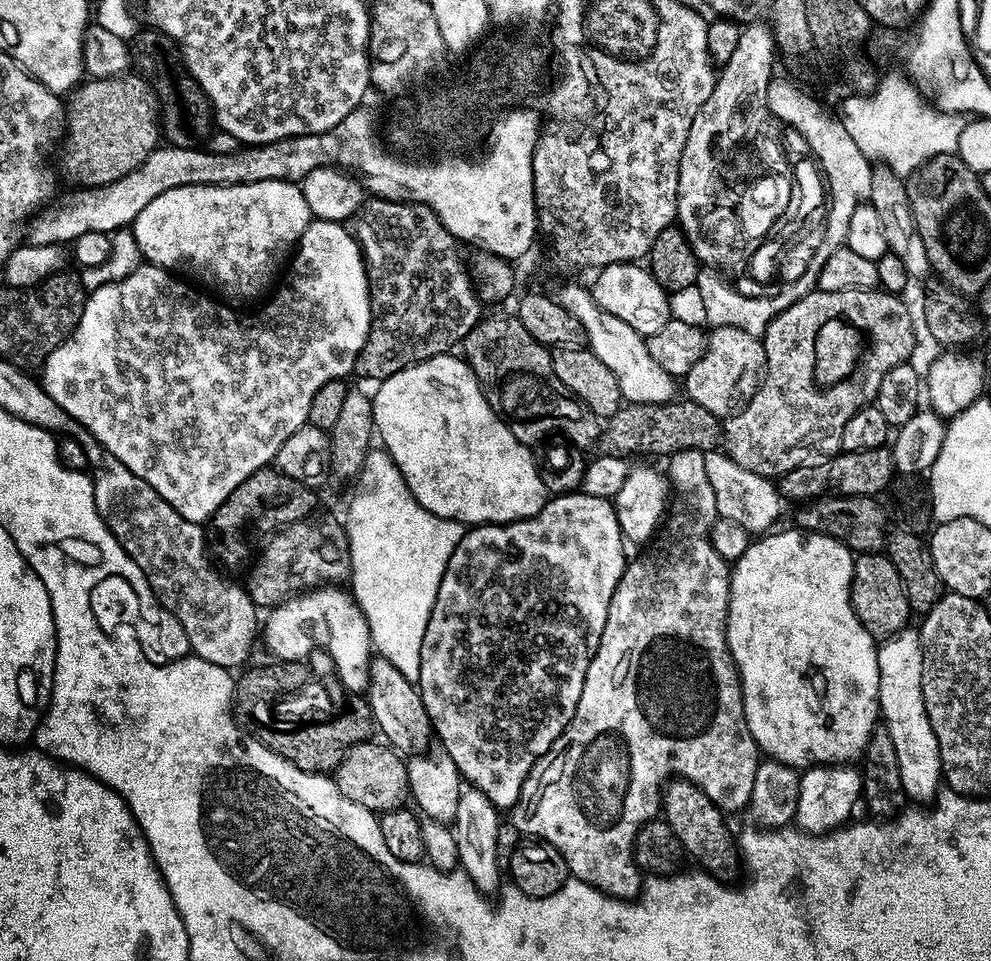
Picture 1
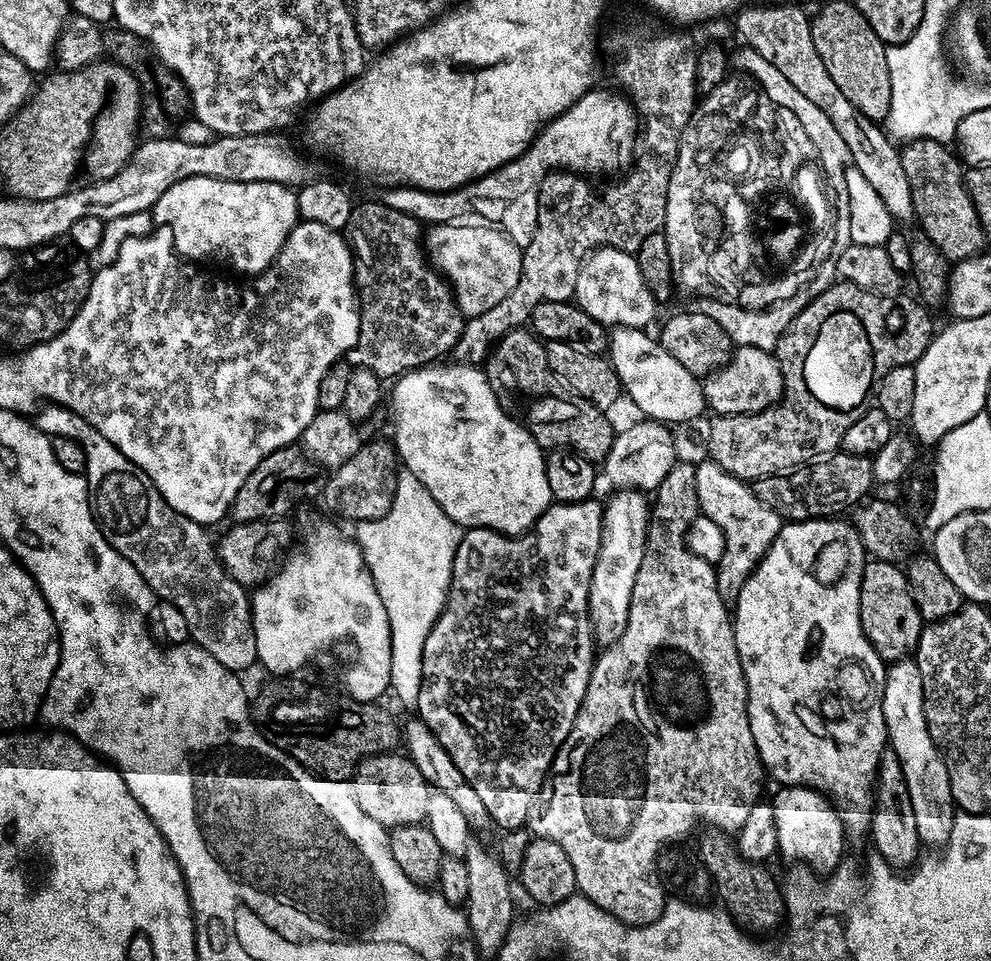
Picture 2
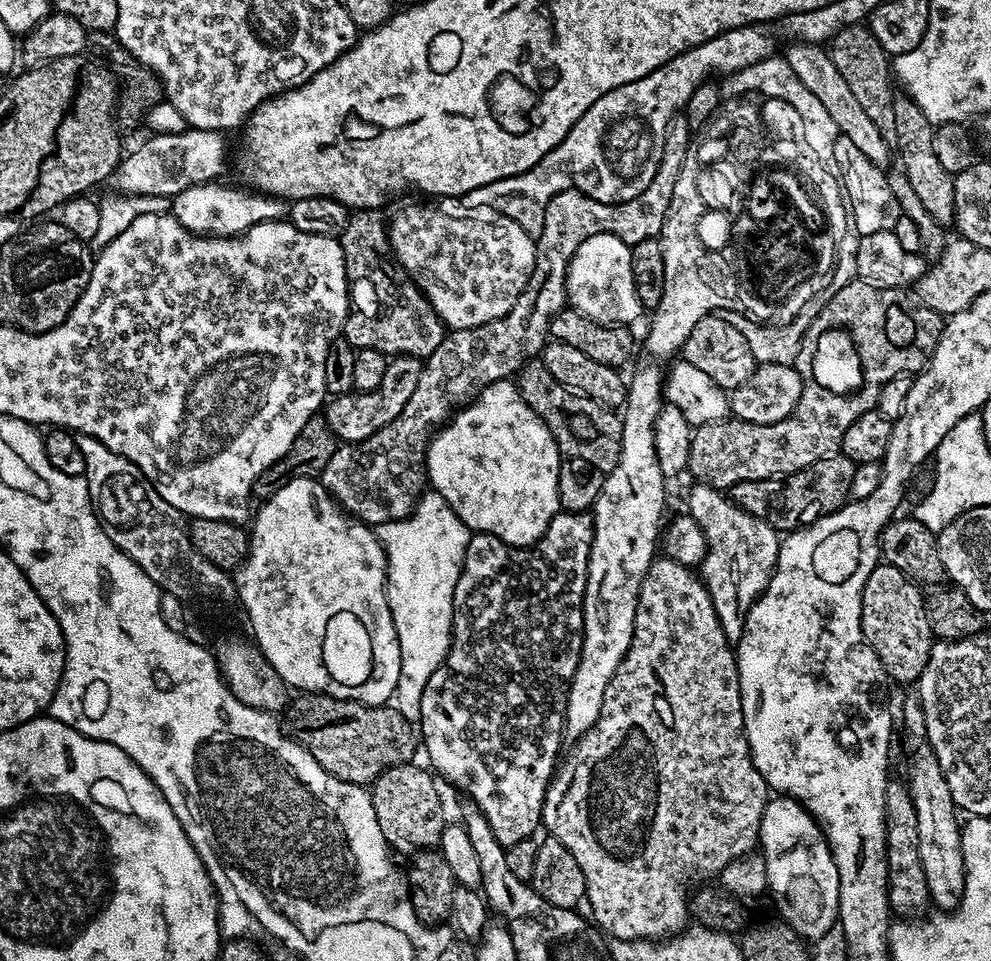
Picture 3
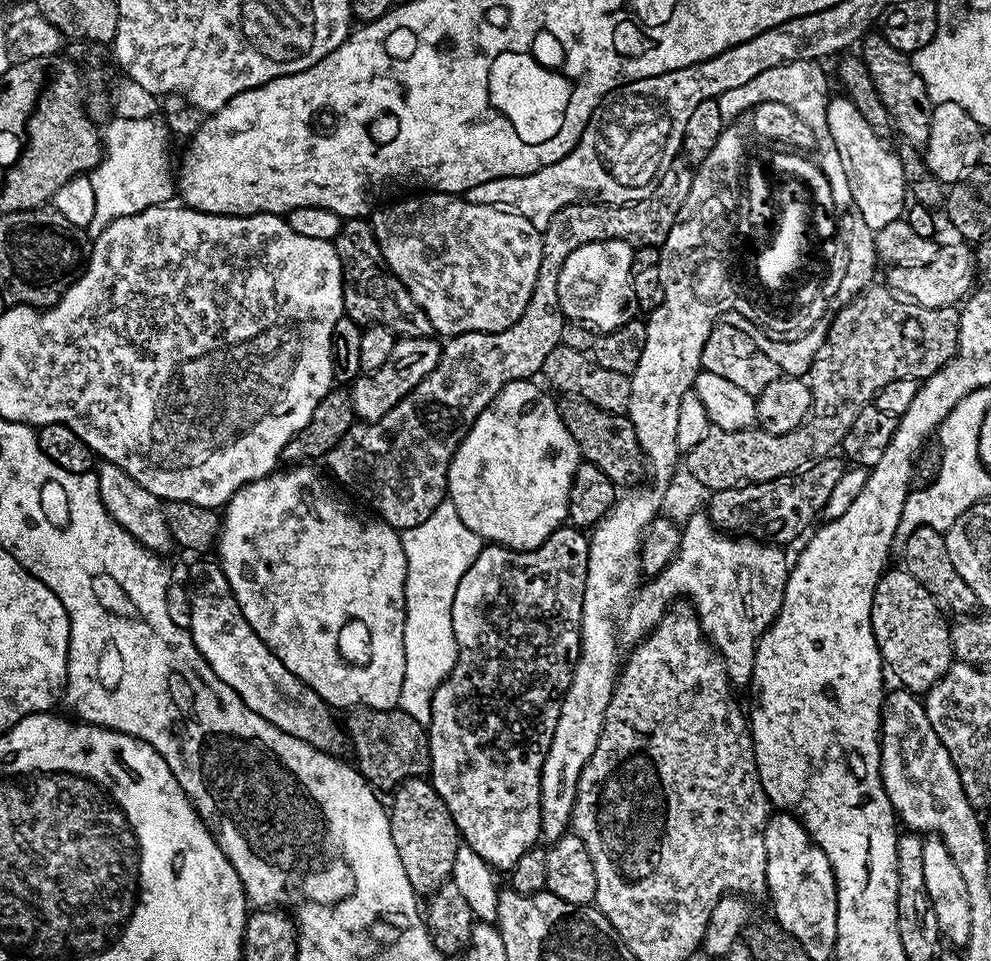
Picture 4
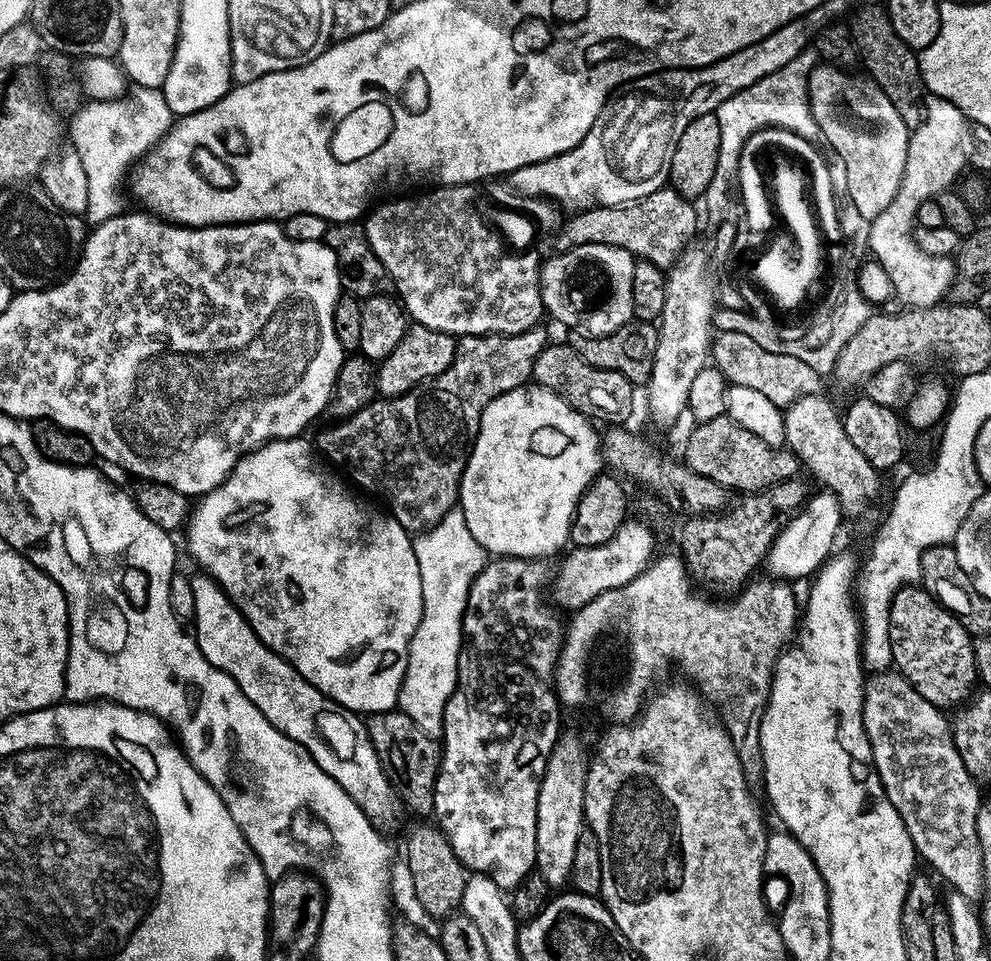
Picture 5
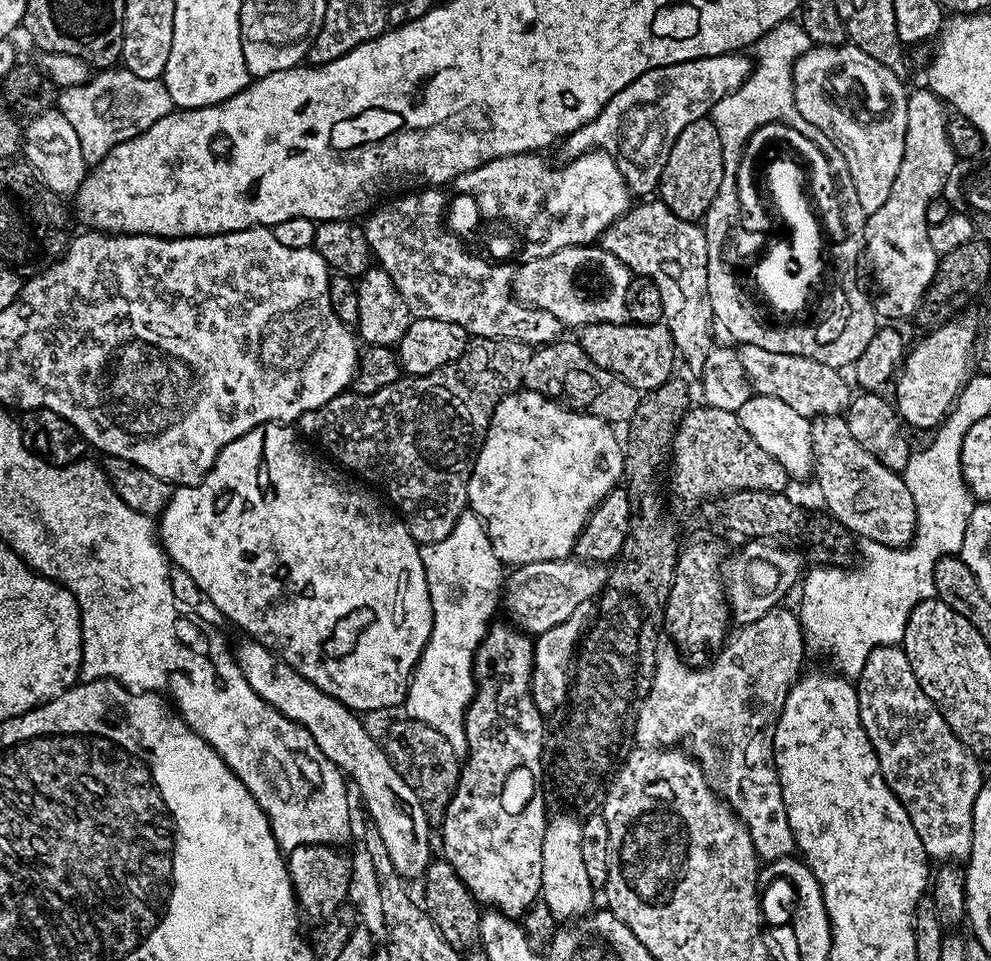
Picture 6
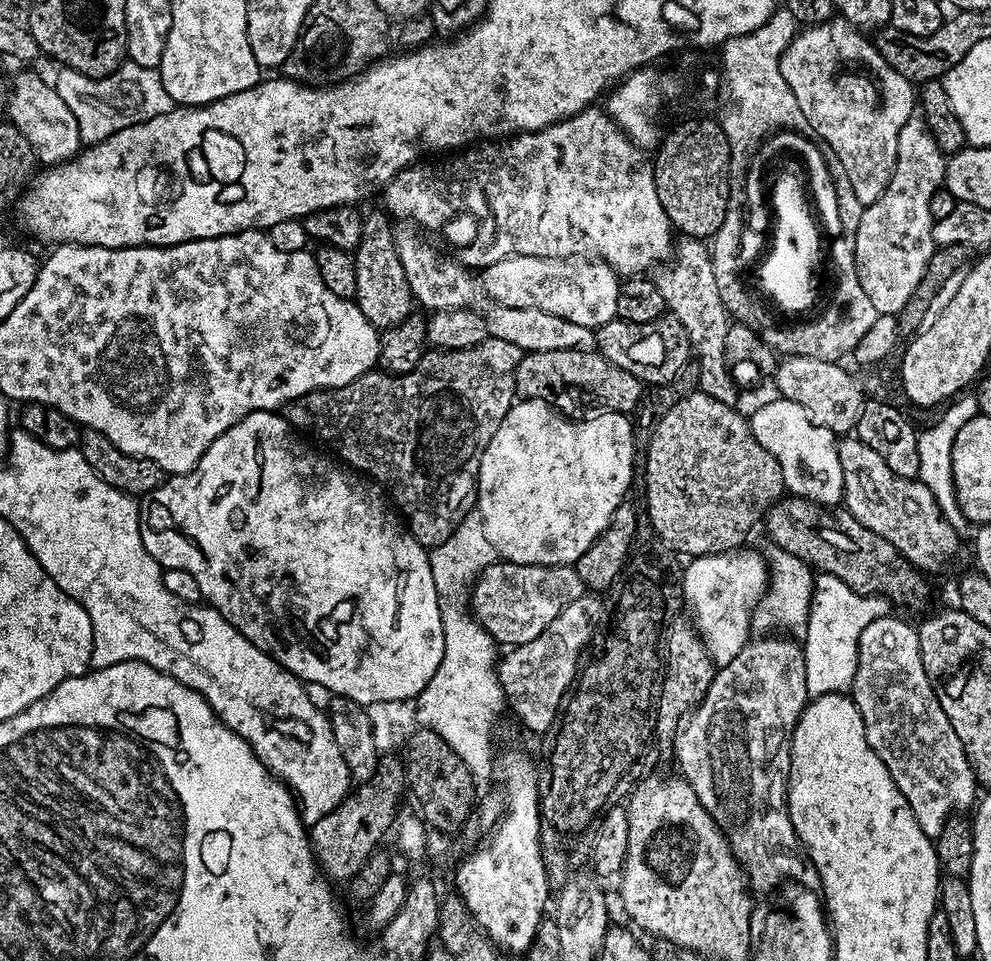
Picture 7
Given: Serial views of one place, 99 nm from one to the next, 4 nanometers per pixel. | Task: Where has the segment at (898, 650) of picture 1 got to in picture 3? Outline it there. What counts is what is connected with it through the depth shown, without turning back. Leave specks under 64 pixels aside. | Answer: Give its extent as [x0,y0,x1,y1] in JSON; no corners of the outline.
[904,698,964,910]

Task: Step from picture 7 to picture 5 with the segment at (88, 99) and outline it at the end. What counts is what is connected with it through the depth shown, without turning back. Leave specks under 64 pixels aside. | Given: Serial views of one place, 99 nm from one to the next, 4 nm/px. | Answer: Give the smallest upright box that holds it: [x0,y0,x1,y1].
[66,86,174,226]

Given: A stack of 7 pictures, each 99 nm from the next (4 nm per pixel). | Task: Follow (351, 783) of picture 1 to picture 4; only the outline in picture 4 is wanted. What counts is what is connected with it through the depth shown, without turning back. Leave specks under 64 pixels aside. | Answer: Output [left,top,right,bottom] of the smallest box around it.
[388,779,462,898]

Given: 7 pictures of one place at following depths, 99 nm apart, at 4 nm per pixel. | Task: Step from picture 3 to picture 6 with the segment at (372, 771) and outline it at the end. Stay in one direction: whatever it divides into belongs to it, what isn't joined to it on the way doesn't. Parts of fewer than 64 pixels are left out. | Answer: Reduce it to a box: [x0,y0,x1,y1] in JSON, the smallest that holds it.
[382,718,461,825]

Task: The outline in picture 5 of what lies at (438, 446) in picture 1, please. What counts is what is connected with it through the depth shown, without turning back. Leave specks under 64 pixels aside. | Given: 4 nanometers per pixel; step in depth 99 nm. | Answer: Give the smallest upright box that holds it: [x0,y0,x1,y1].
[458,382,602,560]

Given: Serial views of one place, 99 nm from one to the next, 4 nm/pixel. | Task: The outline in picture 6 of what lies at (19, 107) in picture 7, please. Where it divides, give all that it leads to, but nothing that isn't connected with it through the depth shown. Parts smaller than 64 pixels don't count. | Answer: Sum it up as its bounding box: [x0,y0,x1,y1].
[22,110,90,198]

